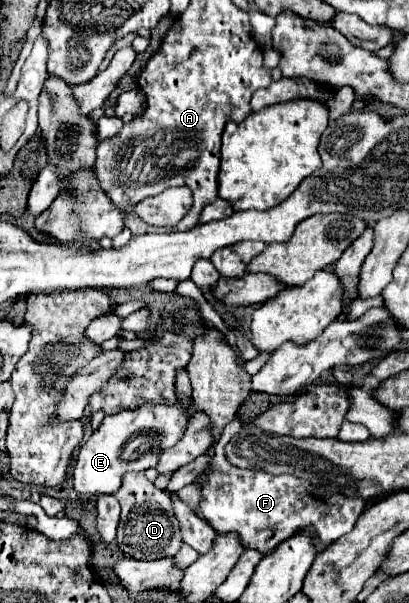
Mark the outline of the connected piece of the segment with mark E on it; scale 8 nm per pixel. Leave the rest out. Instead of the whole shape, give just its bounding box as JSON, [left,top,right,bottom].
[73,396,193,494]

